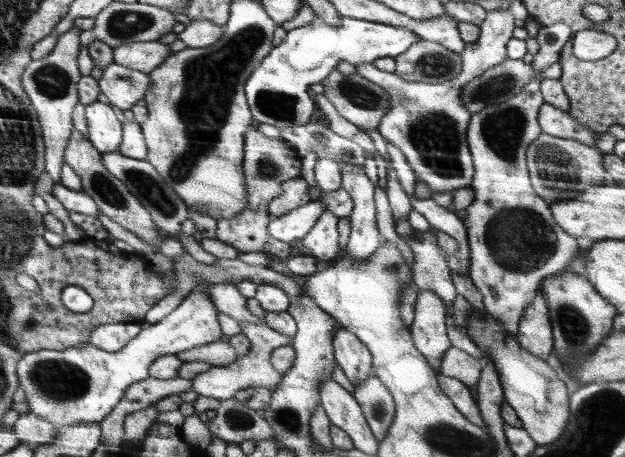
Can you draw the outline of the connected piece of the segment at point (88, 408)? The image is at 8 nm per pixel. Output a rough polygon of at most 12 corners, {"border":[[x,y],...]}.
{"border":[[204,281],[111,353],[89,342],[18,364],[31,412],[102,423],[168,354],[219,341]]}

